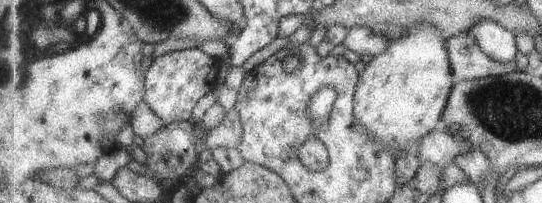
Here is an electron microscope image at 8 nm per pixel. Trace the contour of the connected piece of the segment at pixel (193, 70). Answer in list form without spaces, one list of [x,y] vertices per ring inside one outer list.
[[[199,47],[174,50],[160,55],[149,68],[146,84],[147,102],[168,125],[174,121],[188,123],[193,116],[194,108],[200,106],[198,103],[202,101],[202,97],[218,87],[220,62],[218,57],[209,55]]]

